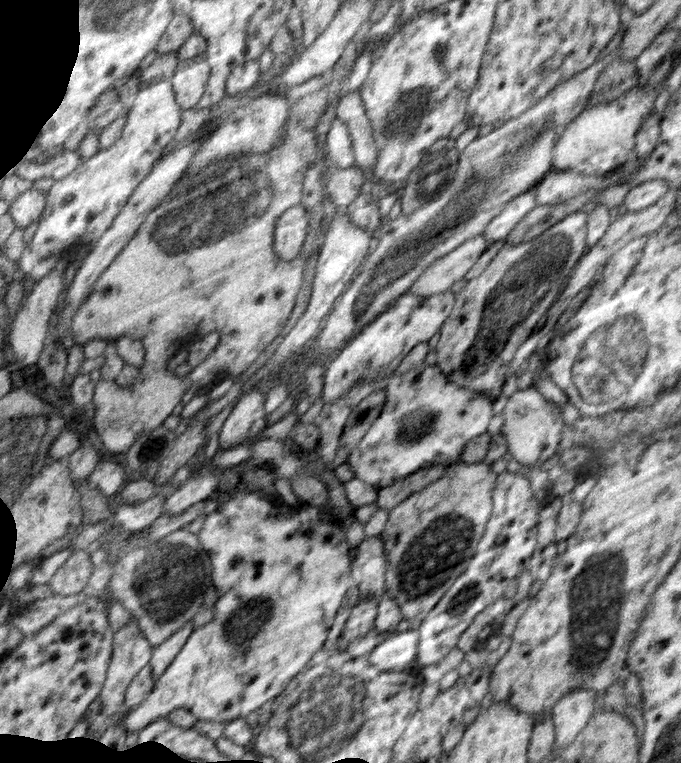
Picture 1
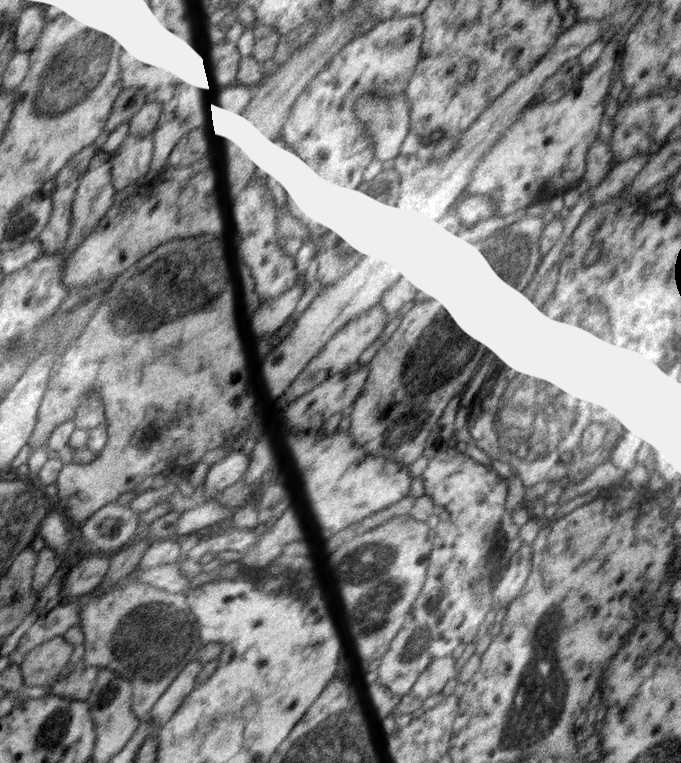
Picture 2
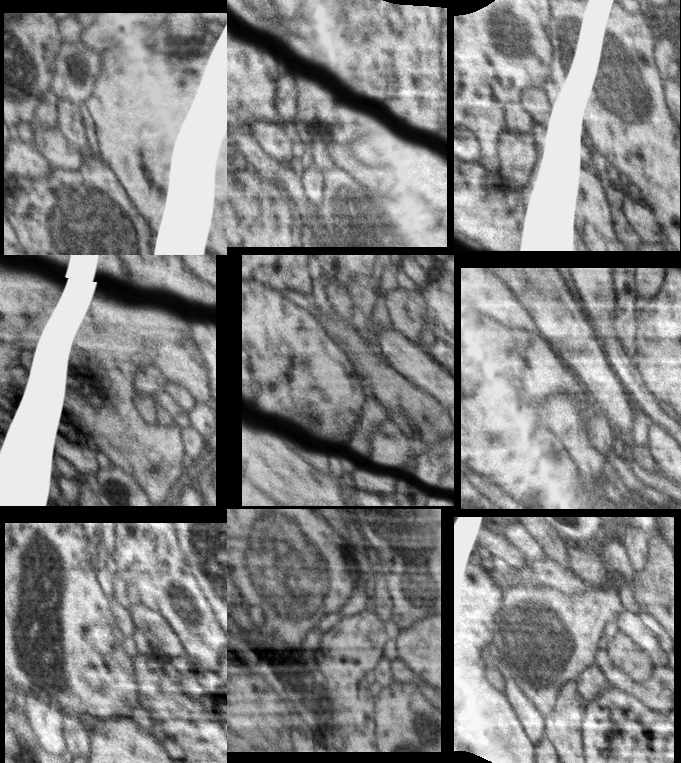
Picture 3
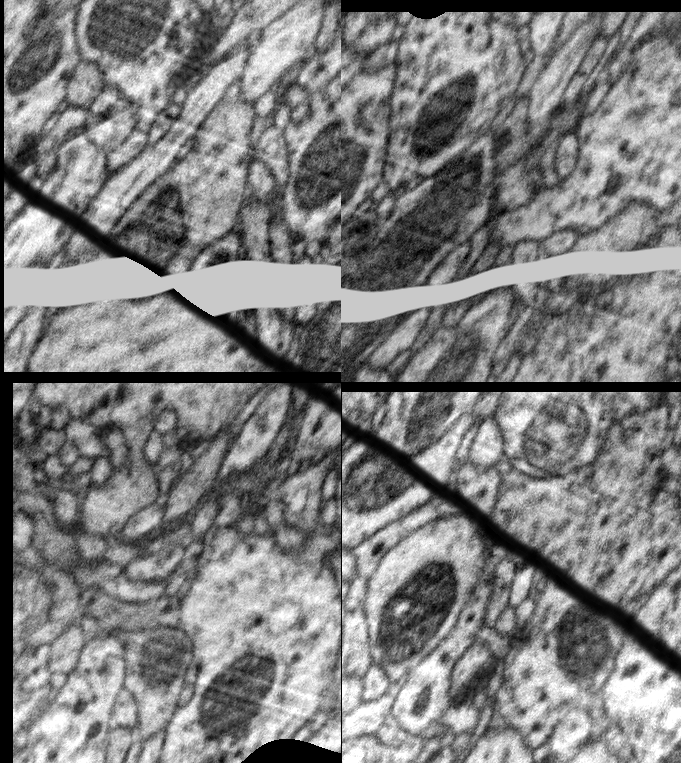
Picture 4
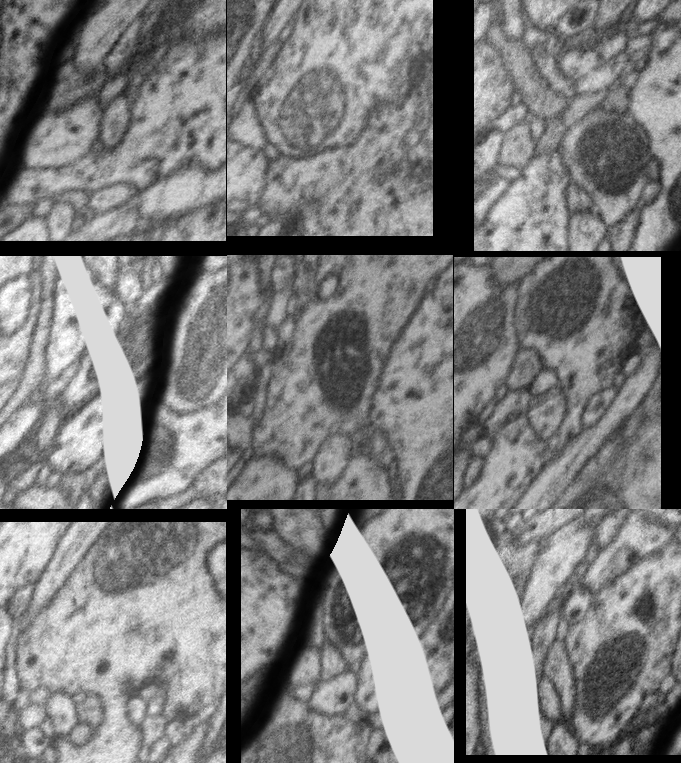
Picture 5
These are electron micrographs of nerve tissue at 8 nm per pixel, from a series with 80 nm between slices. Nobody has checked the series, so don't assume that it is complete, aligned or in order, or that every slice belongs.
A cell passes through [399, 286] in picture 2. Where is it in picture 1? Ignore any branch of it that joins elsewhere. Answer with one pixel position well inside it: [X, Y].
[500, 227]

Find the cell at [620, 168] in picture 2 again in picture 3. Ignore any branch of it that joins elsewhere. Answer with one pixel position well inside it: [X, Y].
[272, 140]

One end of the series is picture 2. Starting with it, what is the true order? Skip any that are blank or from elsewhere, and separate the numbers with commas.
2, 3, 1, 5, 4

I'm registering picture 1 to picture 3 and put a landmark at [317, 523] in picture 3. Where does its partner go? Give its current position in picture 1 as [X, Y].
[593, 307]

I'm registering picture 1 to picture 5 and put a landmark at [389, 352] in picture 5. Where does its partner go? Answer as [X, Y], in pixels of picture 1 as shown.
[642, 601]

